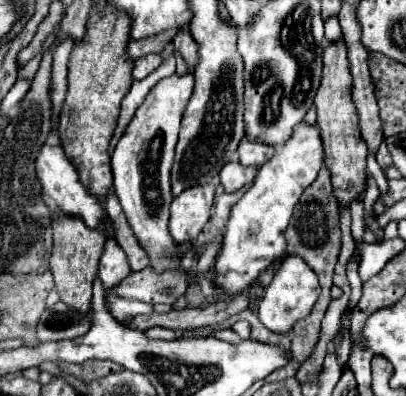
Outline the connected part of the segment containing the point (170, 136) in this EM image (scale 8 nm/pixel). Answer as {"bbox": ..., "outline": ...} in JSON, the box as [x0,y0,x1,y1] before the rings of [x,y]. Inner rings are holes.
{"bbox":[112,74,194,270],"outline":[[[172,74],[162,78],[144,98],[140,108],[136,110],[130,126],[120,138],[114,156],[112,156],[112,174],[114,188],[124,208],[124,214],[136,234],[136,238],[144,244],[146,254],[150,258],[150,266],[156,270],[180,268],[180,258],[166,256],[168,250],[176,248],[176,242],[168,232],[168,208],[172,202],[170,188],[170,168],[174,162],[174,148],[178,142],[180,120],[184,108],[192,96],[194,76],[192,74]]]}

